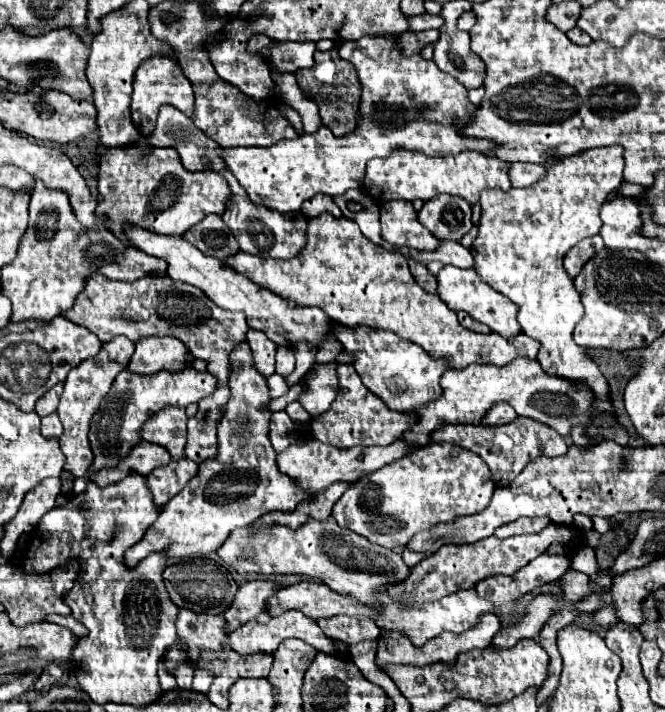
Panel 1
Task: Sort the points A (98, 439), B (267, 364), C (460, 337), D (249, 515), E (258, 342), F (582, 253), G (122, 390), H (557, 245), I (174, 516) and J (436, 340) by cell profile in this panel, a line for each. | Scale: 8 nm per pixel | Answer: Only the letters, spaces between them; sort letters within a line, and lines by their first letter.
A G
B E
C J
D I
F
H

